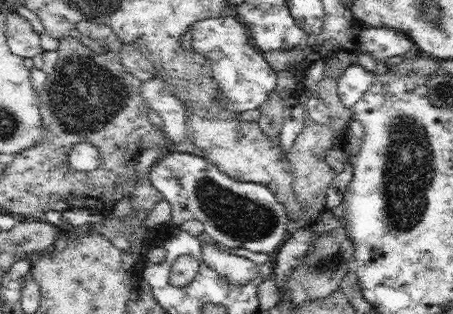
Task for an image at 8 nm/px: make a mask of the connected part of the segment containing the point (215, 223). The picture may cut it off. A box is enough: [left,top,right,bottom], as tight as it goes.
[149,153,288,254]

